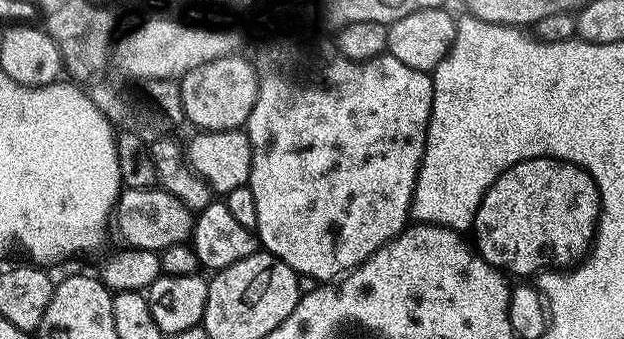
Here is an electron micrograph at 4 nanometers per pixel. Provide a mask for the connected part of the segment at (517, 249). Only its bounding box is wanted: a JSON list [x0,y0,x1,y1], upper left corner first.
[472,156,602,277]

